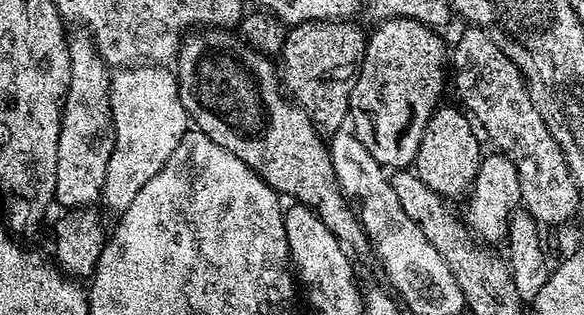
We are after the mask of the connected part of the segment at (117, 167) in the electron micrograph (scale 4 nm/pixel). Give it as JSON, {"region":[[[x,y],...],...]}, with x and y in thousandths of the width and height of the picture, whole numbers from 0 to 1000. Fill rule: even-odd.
{"region":[[[223,210],[197,222],[188,244],[188,330],[195,387],[195,470],[185,511],[182,584],[175,603],[173,641],[183,644],[195,676],[207,676],[226,651],[233,613],[281,537],[288,498],[308,460],[322,413],[322,368],[305,305],[305,254],[289,210]]]}

